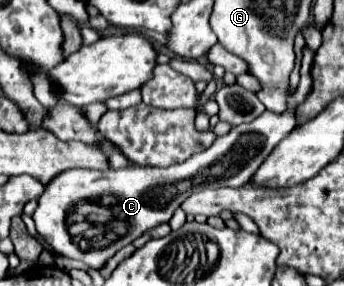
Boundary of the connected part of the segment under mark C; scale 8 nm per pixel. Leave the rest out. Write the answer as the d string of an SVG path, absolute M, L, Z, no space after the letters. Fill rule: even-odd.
M308 46L302 50L300 82L296 93L288 96L288 108L280 114L262 112L256 120L234 126L226 136L220 136L210 148L194 154L182 164L170 168L138 168L128 166L120 170L70 170L56 176L40 196L34 212L38 234L62 256L84 262L90 270L102 270L106 262L124 246L132 244L146 230L164 224L172 218L174 210L180 208L186 196L204 188L246 184L260 168L264 160L250 160L250 154L270 154L274 146L286 138L296 120L296 107L302 103L312 89L311 68L315 52Z

